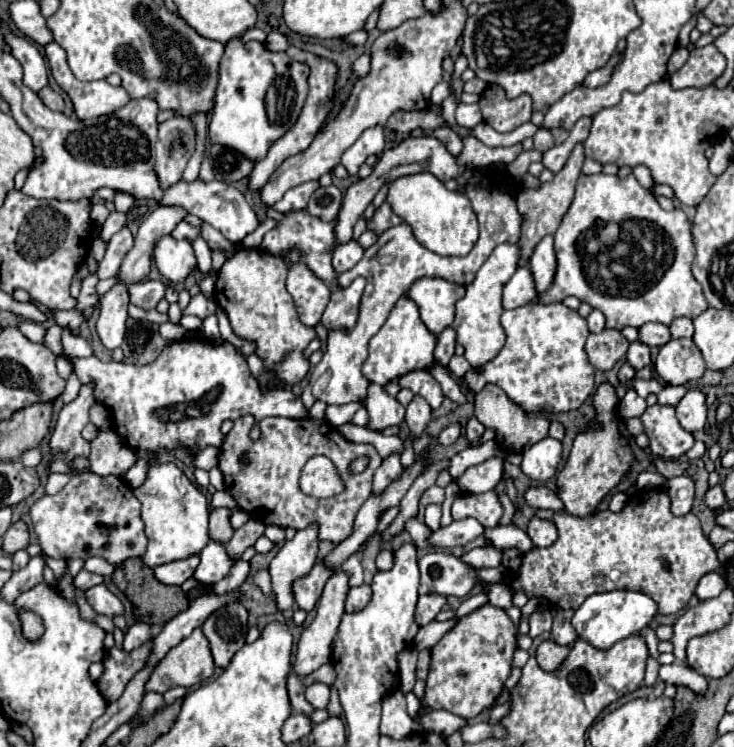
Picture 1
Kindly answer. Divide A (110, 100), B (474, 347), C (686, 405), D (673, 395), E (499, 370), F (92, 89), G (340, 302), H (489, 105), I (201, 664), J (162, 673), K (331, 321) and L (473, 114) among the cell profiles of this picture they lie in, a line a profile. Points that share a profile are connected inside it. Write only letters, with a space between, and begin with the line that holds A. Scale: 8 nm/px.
A F
B
C
D
E
G K
H
I J
L

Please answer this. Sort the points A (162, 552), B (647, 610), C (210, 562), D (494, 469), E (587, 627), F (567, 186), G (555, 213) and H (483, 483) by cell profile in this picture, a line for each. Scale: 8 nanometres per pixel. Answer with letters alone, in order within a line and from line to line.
A
B E
C
D H
F G

